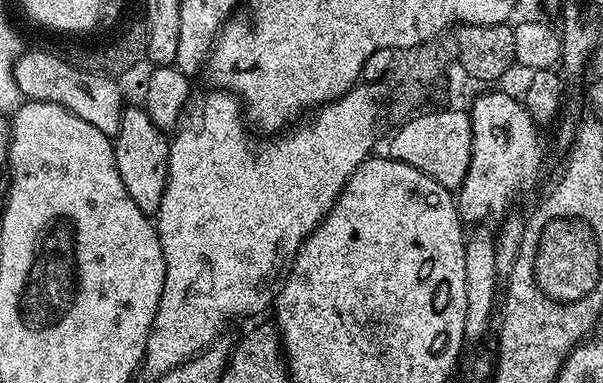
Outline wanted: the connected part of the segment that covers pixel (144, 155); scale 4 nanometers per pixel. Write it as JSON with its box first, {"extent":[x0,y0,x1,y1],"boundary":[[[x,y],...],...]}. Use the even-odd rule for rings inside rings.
{"extent":[114,106,169,214],"boundary":[[[140,106],[125,107],[120,129],[114,137],[116,165],[122,178],[122,186],[126,186],[126,194],[134,198],[134,206],[138,206],[138,210],[149,214],[160,211],[168,177],[169,143],[169,137],[152,121],[148,111]]]}

